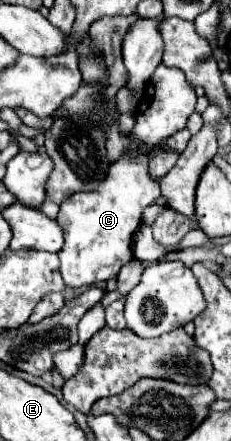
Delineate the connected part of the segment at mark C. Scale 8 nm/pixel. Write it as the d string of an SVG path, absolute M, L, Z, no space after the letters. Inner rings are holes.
M149 152L141 154L141 156L121 156L121 160L109 168L105 180L97 186L97 190L71 194L61 204L57 222L59 222L61 230L65 230L65 246L59 252L59 260L61 260L59 272L67 286L81 288L81 286L93 286L97 282L103 282L107 292L115 290L117 274L119 274L121 266L133 258L131 244L133 244L133 236L141 224L143 208L153 204L155 198L159 198L159 184L149 178L147 166L149 166Z

